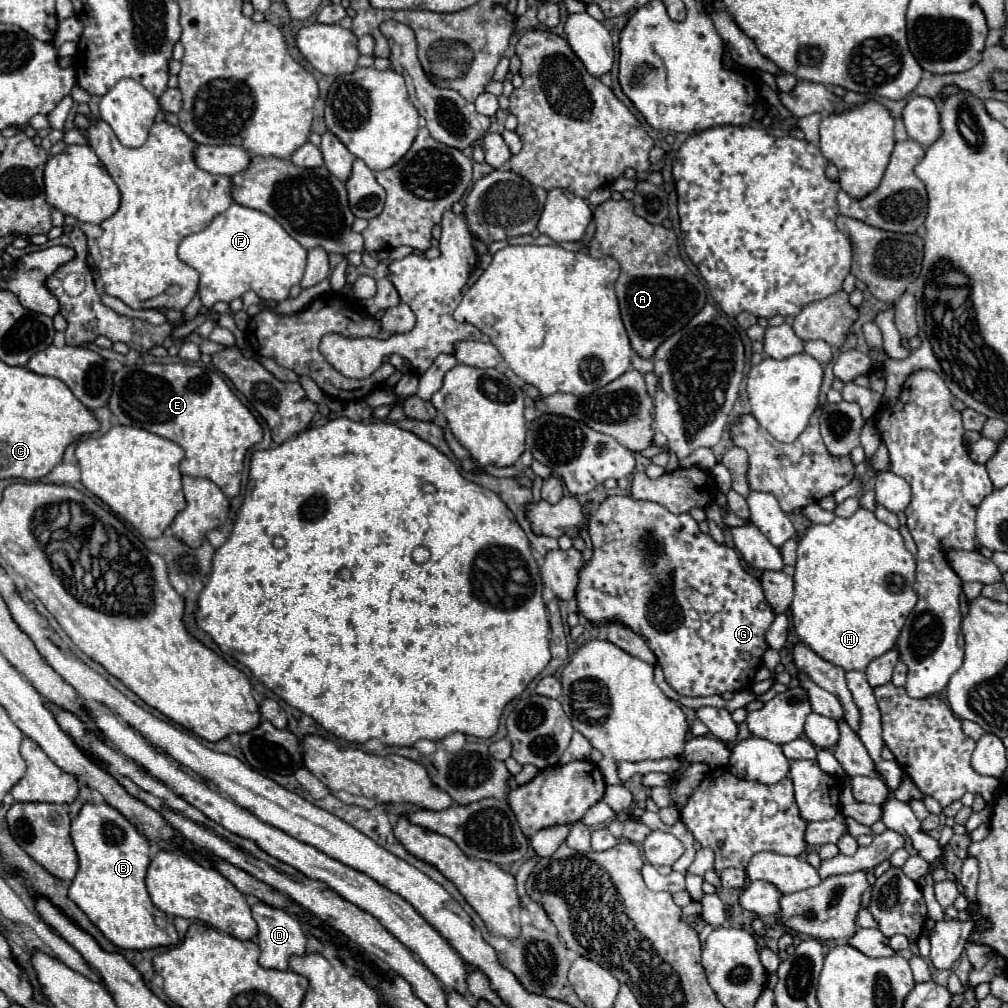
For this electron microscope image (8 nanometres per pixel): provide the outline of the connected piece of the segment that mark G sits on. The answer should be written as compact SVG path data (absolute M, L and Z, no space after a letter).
M629 495L607 497L603 505L611 505L613 513L611 517L593 515L589 519L589 523L601 523L603 543L595 539L593 557L579 569L577 613L595 627L615 621L643 637L657 655L667 683L679 695L699 697L747 689L761 667L761 657L767 651L765 631L775 619L757 577L743 571L733 549L717 545L711 535L703 535L689 513L675 515L659 503L637 501Z

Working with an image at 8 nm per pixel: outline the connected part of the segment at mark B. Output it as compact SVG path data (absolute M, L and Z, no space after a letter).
M83 805L71 823L71 839L79 857L79 871L69 887L71 901L119 949L155 949L179 943L173 917L157 909L145 889L149 843L111 805Z

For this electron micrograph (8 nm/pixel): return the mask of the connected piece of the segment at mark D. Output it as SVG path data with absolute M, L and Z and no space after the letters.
M257 903L253 907L253 919L259 925L261 967L287 971L291 955L305 955L307 935L297 917L267 903Z

